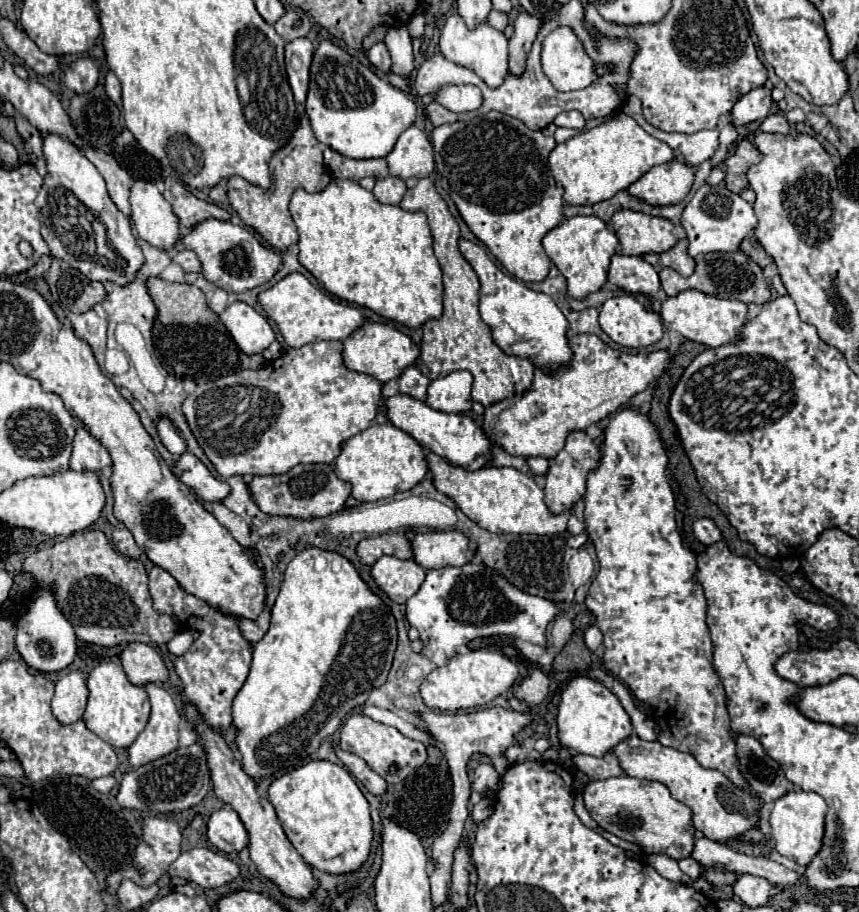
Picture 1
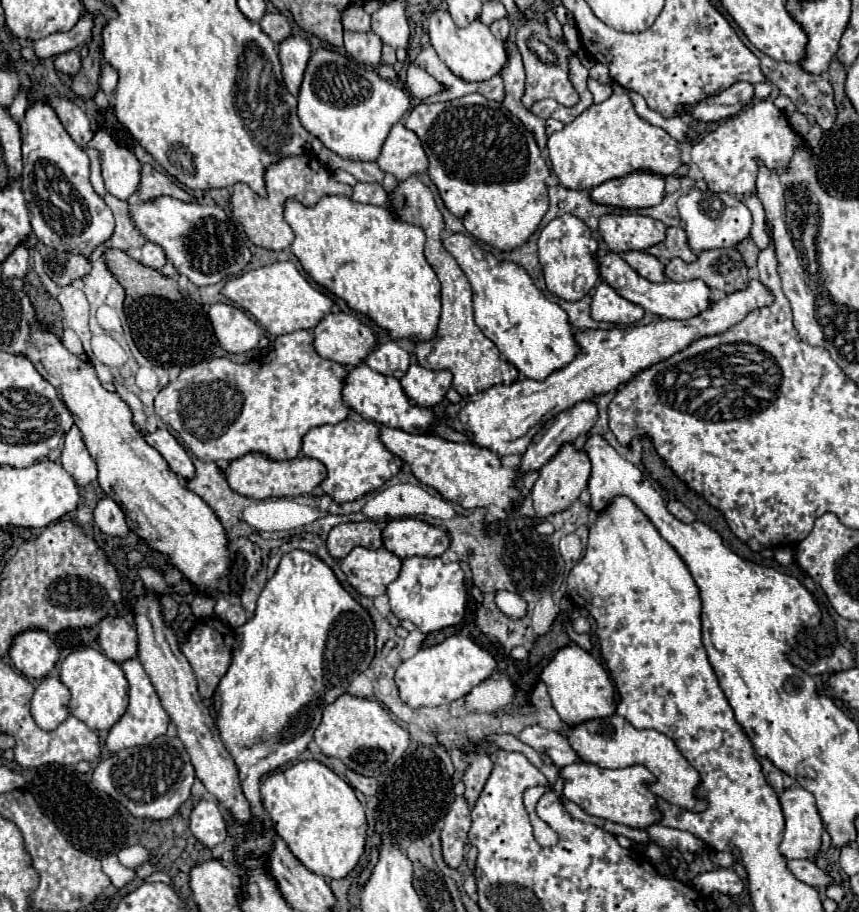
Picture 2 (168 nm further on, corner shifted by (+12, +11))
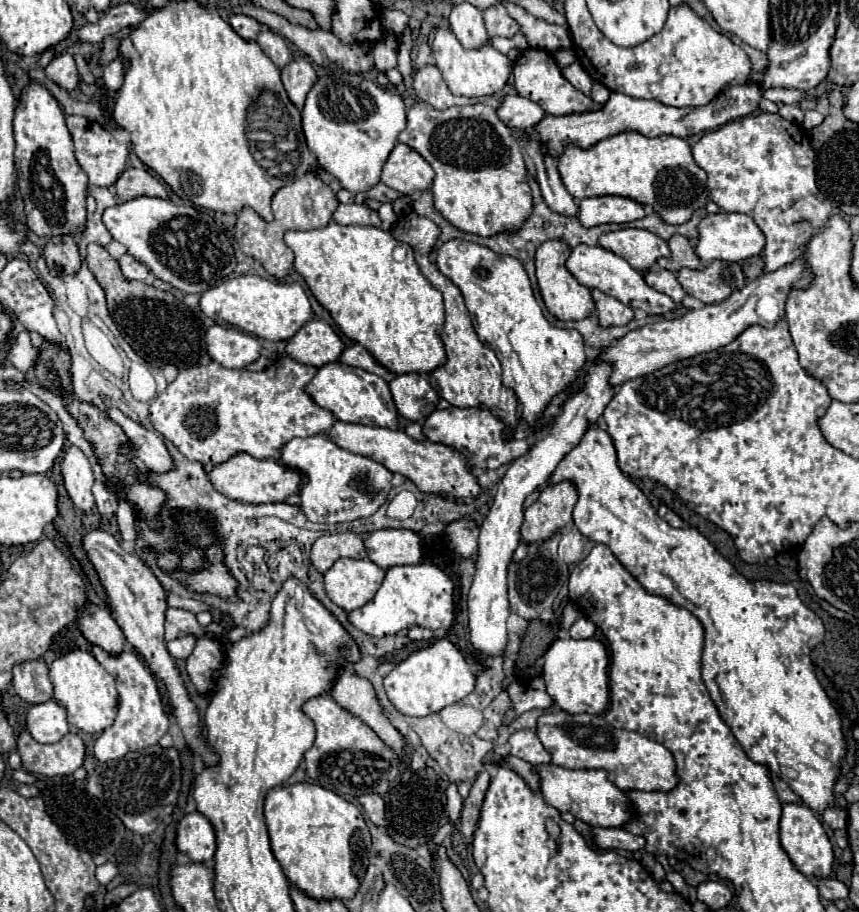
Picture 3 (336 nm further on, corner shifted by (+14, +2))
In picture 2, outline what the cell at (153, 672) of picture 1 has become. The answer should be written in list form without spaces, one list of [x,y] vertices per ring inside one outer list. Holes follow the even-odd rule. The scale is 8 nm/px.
[[[103,617],[99,621],[99,645],[111,661],[123,663],[137,655],[137,633],[123,617]]]

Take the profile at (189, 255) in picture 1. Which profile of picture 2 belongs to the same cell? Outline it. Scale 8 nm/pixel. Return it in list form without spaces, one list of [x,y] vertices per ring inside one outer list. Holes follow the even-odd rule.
[[[145,243],[141,247],[141,263],[151,267],[151,269],[161,269],[167,263],[167,257],[165,257],[165,253],[163,253],[163,249],[159,245]]]

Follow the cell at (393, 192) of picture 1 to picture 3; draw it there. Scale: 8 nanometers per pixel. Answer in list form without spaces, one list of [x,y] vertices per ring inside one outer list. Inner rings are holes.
[[[339,204],[337,212],[333,214],[333,220],[337,224],[361,224],[361,226],[381,226],[381,220],[379,220],[379,214],[377,210],[365,206],[365,204]]]

